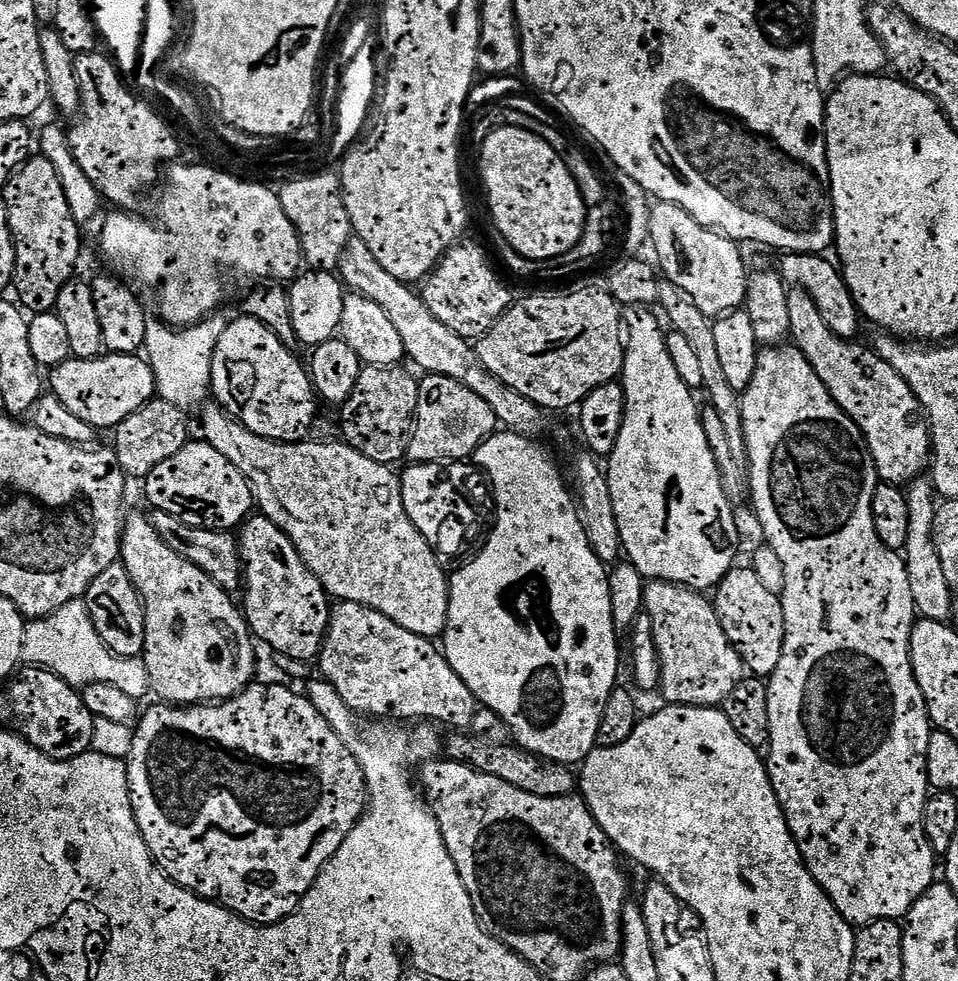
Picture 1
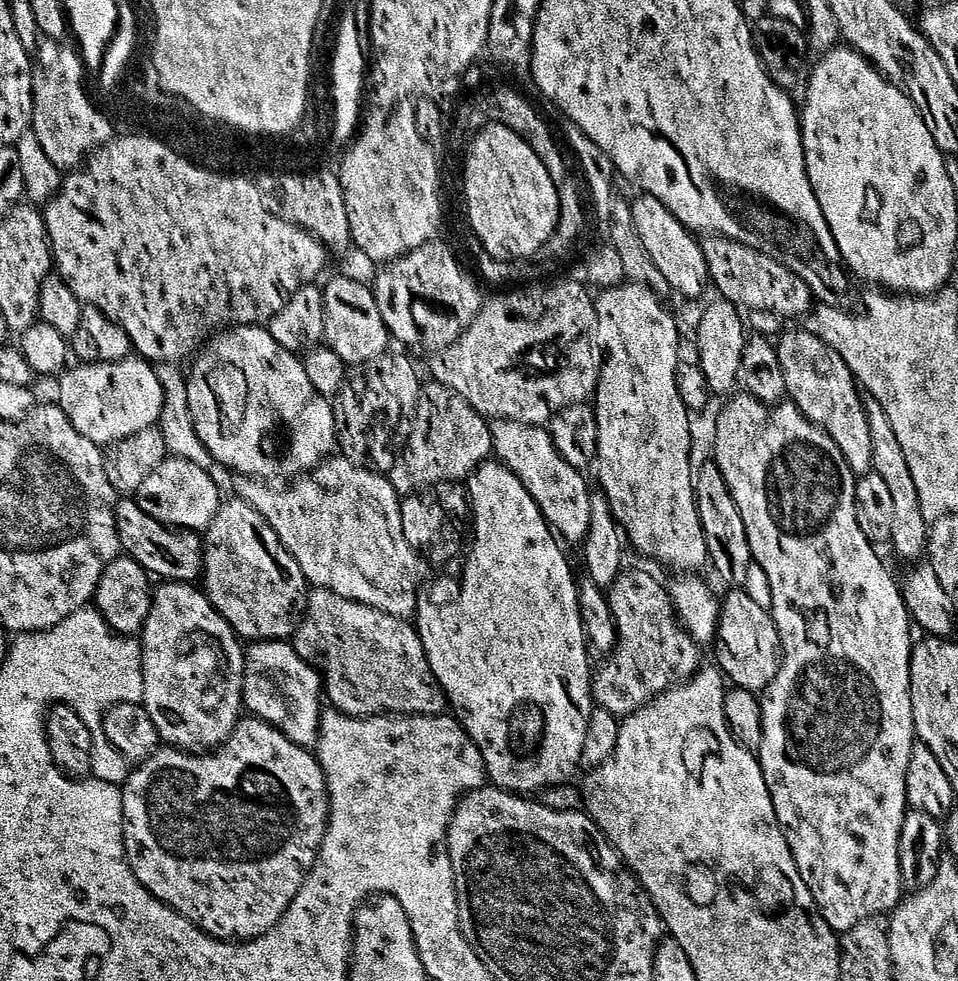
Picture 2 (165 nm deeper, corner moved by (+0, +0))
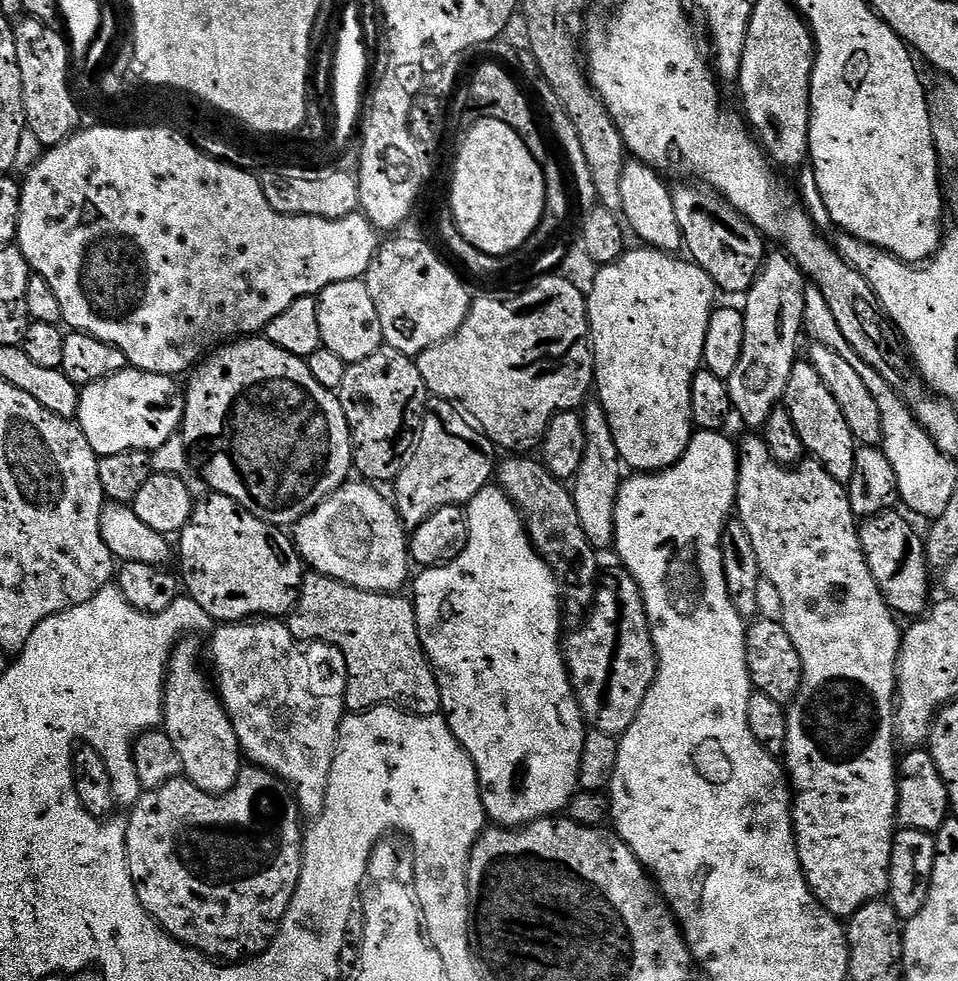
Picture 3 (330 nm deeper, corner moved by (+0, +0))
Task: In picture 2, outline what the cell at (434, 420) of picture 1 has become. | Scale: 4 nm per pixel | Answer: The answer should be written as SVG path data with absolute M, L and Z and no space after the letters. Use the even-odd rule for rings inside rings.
M435 382L420 389L420 405L408 444L390 473L394 490L401 497L433 487L439 482L464 482L493 455L489 421L475 412L454 390Z

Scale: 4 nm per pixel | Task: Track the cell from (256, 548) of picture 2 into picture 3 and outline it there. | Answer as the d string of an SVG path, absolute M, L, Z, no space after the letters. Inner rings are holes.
M209 494L195 501L191 520L178 534L178 564L179 560L178 576L183 591L216 622L287 617L296 607L296 597L300 595L300 586L306 575L306 565L287 531L262 522L234 502L234 498L219 494Z

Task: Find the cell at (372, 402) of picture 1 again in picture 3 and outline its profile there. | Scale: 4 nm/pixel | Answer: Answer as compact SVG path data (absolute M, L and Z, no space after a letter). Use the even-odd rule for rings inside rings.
M381 346L380 349L374 354L370 354L370 358L362 358L362 362L357 364L349 364L346 374L342 378L342 386L338 389L338 395L340 398L340 405L342 410L346 414L346 422L350 426L352 431L352 463L355 471L361 472L363 479L368 482L380 482L376 480L388 480L388 482L395 481L396 476L404 468L404 461L408 459L412 454L412 449L418 439L418 416L415 416L416 408L415 404L419 402L420 395L425 395L426 389L424 387L424 379L422 374L418 370L415 359L406 354L402 354L398 350L387 346Z

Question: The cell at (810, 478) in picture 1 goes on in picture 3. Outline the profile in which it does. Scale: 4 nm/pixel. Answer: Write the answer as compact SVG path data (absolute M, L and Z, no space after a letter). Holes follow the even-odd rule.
M748 434L744 441L739 441L738 455L738 486L736 487L736 507L738 519L746 526L746 534L750 534L750 542L754 542L754 554L758 554L760 570L765 581L772 583L776 596L780 599L780 612L786 634L790 634L790 642L798 650L800 667L798 669L798 687L795 696L787 705L788 725L784 735L784 751L782 764L790 781L792 793L792 822L796 834L796 849L800 855L800 865L804 877L808 879L808 889L816 895L816 901L837 918L851 918L864 904L879 900L888 890L888 867L892 853L892 837L897 827L896 819L896 778L898 775L898 741L896 739L896 659L900 657L900 641L902 628L899 628L897 617L880 593L880 587L870 574L870 566L864 557L860 545L858 517L850 510L848 490L811 458L800 460L795 466L778 464L771 456L763 439L756 434Z

